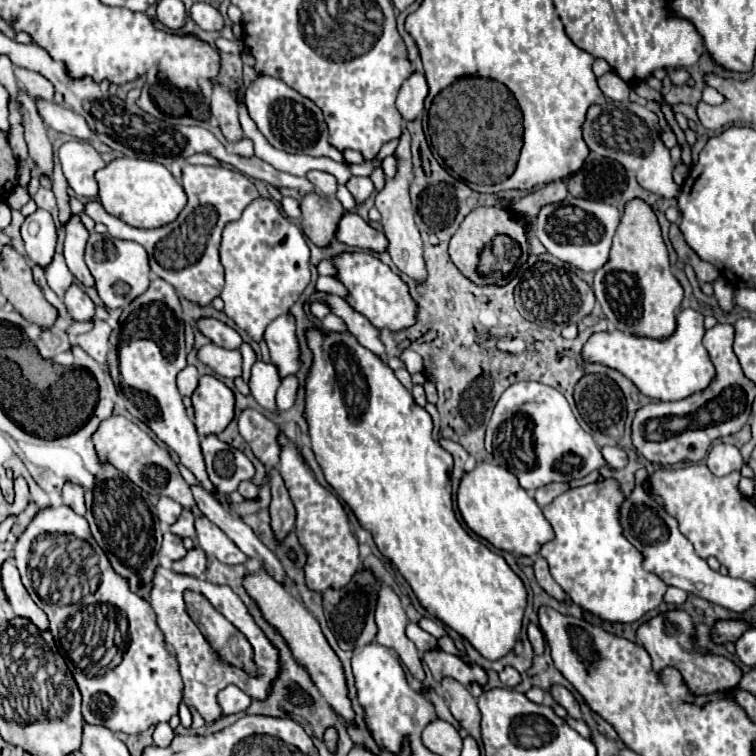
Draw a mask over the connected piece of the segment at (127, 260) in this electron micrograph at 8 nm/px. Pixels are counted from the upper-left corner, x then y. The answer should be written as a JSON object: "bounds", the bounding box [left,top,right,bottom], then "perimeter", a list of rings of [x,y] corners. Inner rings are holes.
{"bounds":[86,233,150,309],"perimeter":[[[92,233],[86,245],[86,263],[90,273],[96,279],[96,289],[100,299],[108,309],[126,307],[132,303],[138,295],[142,295],[148,289],[150,283],[150,267],[148,267],[148,253],[142,245],[134,241],[122,241],[110,235]]]}

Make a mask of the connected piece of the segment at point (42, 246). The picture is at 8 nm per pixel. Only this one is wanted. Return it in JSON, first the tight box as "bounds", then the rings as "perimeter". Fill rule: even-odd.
{"bounds":[22,209,56,267],"perimeter":[[[36,209],[32,215],[28,215],[22,223],[22,239],[28,257],[46,267],[52,261],[56,247],[56,225],[52,215],[44,209]]]}

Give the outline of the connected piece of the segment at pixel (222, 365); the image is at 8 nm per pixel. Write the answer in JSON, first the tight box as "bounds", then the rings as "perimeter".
{"bounds":[198,343,242,379],"perimeter":[[[210,343],[198,351],[198,357],[220,377],[226,377],[226,379],[242,377],[242,355],[238,349],[224,349]]]}

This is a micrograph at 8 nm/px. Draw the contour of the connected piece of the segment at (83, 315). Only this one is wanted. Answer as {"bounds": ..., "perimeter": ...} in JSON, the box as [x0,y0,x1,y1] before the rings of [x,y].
{"bounds":[64,285,94,321],"perimeter":[[[72,285],[68,289],[68,293],[64,297],[64,305],[74,321],[92,321],[94,319],[94,303],[78,285]]]}

